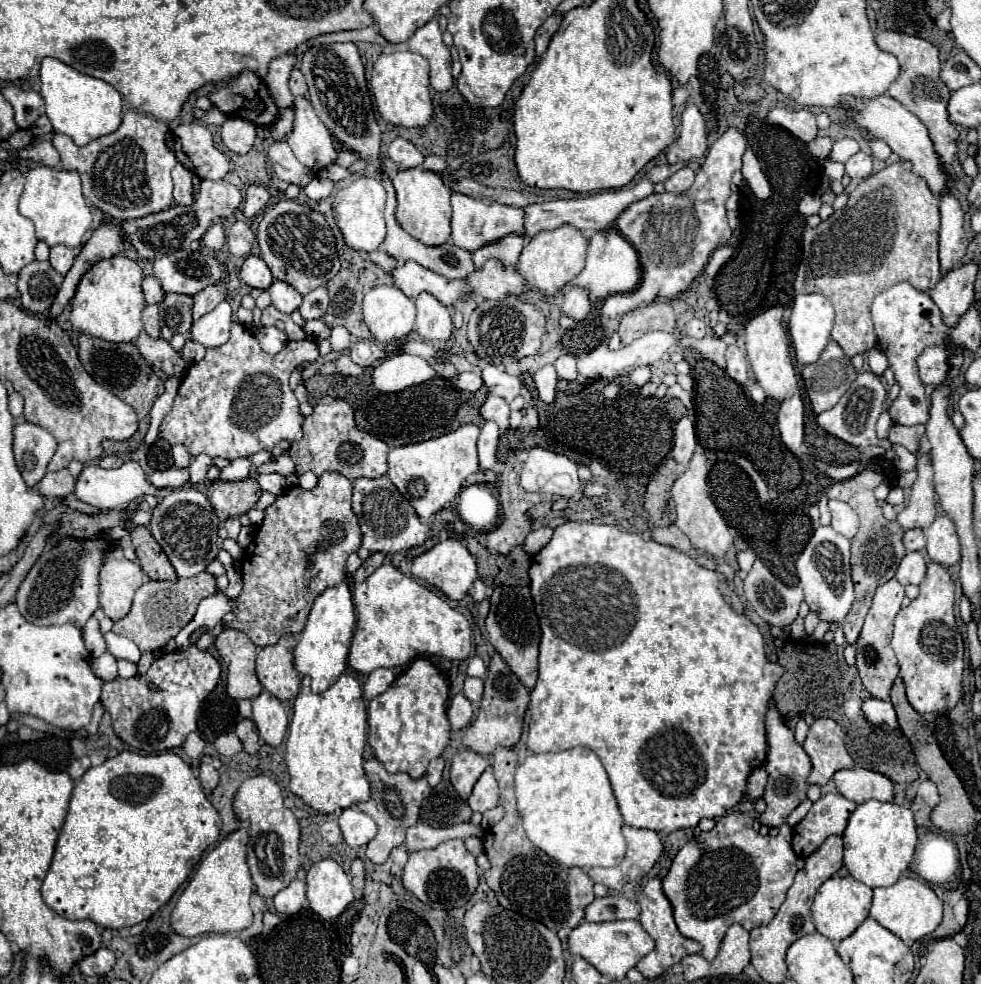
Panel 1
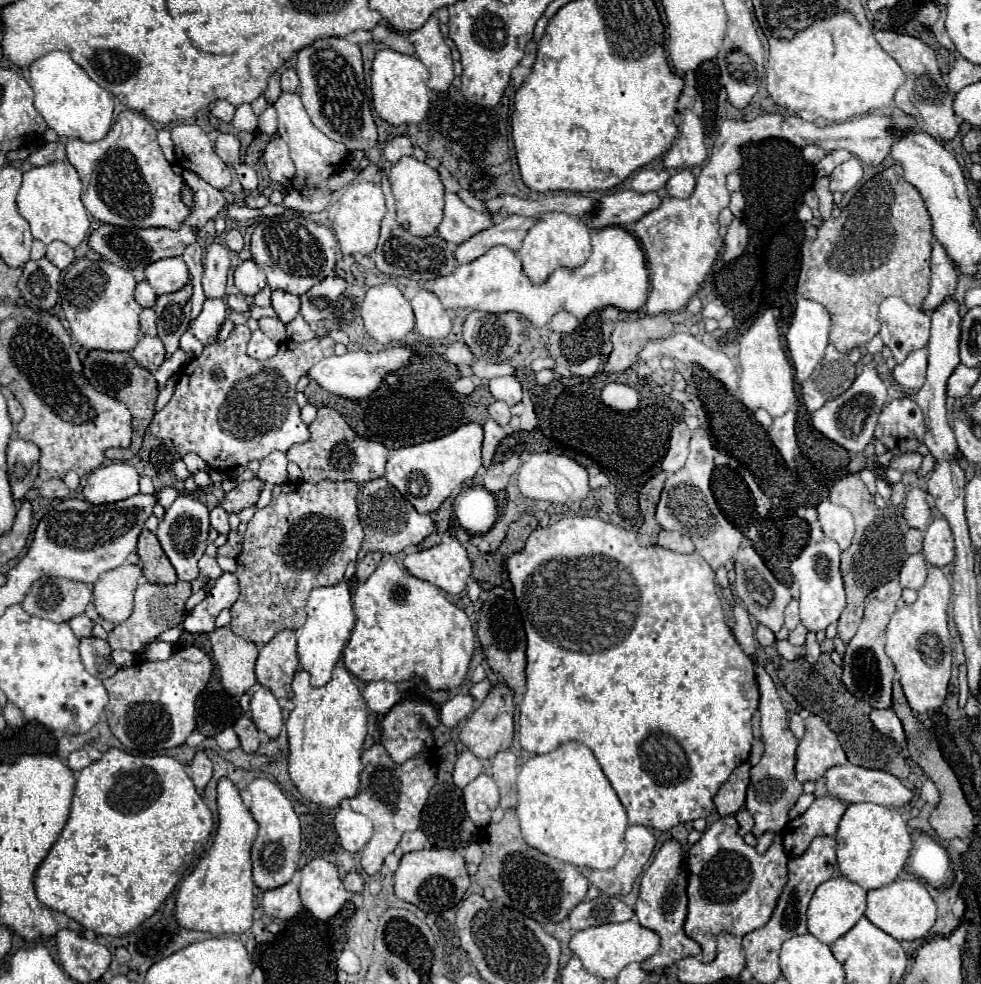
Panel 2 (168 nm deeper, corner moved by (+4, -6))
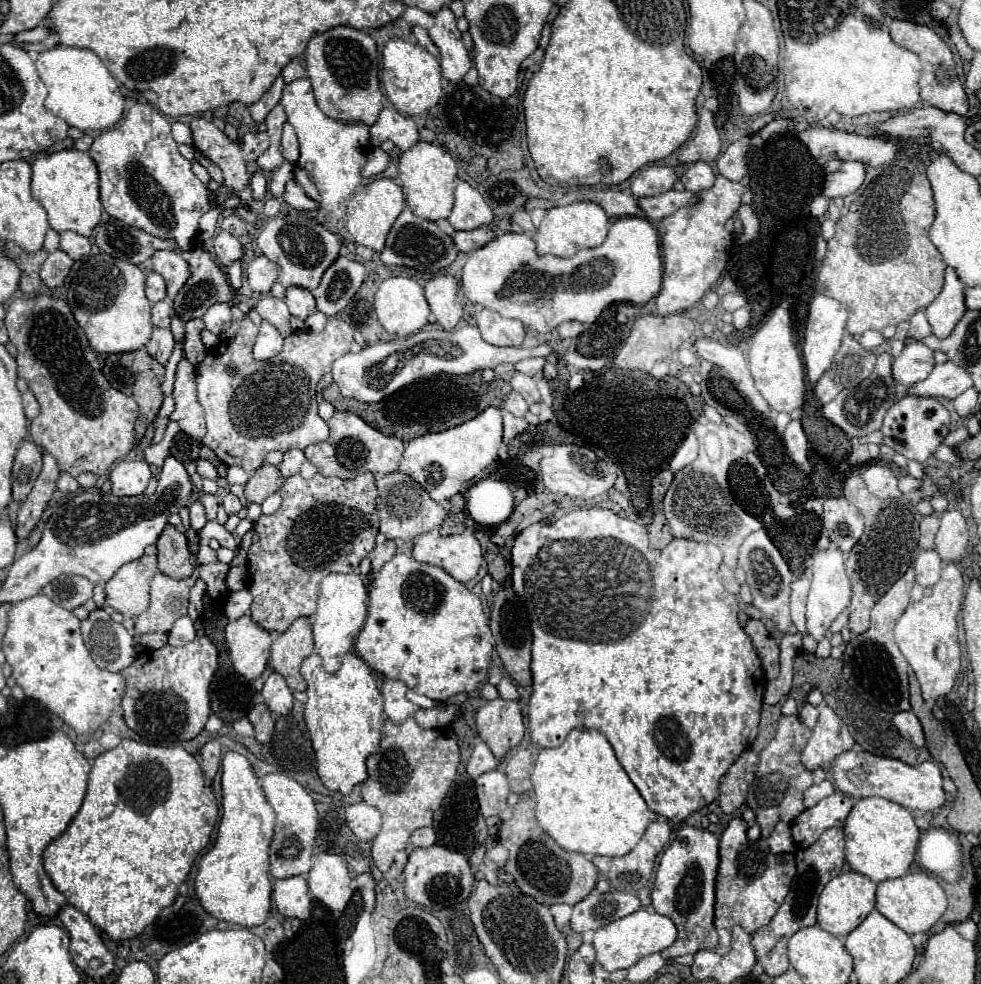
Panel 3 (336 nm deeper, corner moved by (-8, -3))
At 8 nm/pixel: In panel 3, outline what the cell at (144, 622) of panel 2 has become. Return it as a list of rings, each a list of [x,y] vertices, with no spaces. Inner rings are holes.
[[[158,572],[152,580],[152,600],[146,612],[136,618],[136,636],[146,632],[168,632],[180,616],[188,612],[188,592],[196,578],[174,580]]]

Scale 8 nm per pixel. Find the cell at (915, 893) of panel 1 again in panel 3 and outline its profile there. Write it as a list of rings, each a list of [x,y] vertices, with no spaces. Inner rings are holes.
[[[914,872],[902,878],[880,882],[876,892],[876,910],[890,922],[894,922],[898,928],[902,928],[906,934],[928,932],[936,924],[936,920],[946,912],[946,894],[934,876]]]

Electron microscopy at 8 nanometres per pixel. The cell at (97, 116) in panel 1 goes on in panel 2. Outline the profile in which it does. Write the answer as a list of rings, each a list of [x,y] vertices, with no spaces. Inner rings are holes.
[[[52,51],[40,59],[36,59],[30,65],[30,85],[34,89],[34,107],[44,117],[50,129],[58,133],[58,137],[66,139],[80,139],[80,141],[100,141],[100,137],[108,135],[108,129],[112,127],[112,113],[114,113],[114,97],[102,89],[98,83],[94,83],[82,67],[78,67],[68,53],[64,51]]]

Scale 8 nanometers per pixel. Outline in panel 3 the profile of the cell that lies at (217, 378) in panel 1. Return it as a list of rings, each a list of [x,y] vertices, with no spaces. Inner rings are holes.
[[[244,318],[240,322],[238,334],[232,340],[212,348],[208,356],[196,366],[198,402],[204,408],[208,426],[208,434],[204,436],[202,444],[212,448],[226,466],[240,466],[246,472],[254,472],[256,468],[260,468],[264,456],[272,450],[304,450],[306,446],[324,442],[324,438],[328,438],[328,424],[318,416],[316,386],[320,378],[332,370],[332,362],[350,350],[350,344],[354,340],[354,328],[340,318],[328,318],[328,324],[322,332],[292,332],[290,336],[286,336],[282,352],[264,362],[252,356],[254,340],[256,326],[250,318]]]

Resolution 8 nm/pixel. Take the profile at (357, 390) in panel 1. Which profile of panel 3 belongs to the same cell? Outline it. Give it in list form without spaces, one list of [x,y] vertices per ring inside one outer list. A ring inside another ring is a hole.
[[[474,372],[470,376],[446,376],[446,374],[432,376],[432,378],[420,380],[416,384],[410,384],[410,386],[398,390],[396,394],[388,396],[384,402],[378,402],[378,404],[366,404],[366,402],[358,402],[352,398],[344,398],[336,384],[328,386],[322,396],[336,410],[352,412],[352,414],[364,418],[364,422],[368,422],[372,428],[408,442],[416,436],[424,436],[430,432],[442,432],[452,426],[458,426],[458,424],[478,416],[488,406],[502,408],[504,396],[510,390],[512,388],[508,382],[504,382],[504,380],[482,382],[482,372]]]

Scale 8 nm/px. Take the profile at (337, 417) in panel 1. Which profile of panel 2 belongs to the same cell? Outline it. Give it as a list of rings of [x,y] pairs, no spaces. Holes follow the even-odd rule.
[[[320,407],[318,417],[310,423],[310,439],[306,443],[294,445],[286,455],[288,461],[294,461],[302,469],[304,481],[308,483],[316,485],[324,479],[366,483],[384,475],[388,449],[378,441],[358,437],[336,409]]]

